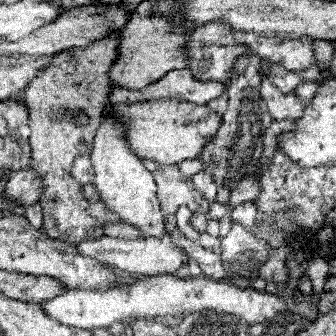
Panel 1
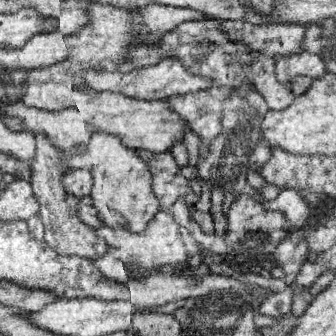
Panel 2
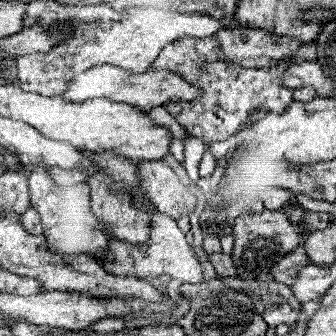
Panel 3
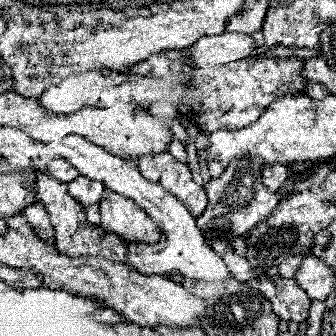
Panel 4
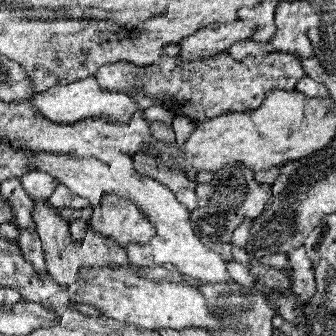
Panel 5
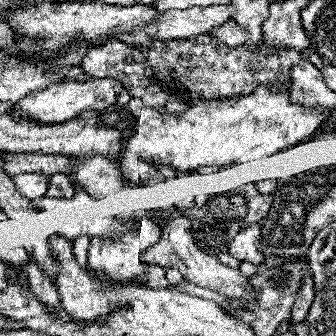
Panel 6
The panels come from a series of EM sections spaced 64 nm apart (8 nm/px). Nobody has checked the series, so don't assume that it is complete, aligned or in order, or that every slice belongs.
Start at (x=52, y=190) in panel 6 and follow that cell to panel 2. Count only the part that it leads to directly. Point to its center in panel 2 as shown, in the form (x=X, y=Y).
(x=87, y=213)

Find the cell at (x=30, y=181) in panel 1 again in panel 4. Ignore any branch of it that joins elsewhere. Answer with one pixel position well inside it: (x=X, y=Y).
(x=5, y=195)

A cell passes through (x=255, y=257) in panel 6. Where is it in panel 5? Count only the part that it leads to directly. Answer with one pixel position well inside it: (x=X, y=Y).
(x=240, y=237)

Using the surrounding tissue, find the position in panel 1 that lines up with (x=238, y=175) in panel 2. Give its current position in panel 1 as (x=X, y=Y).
(x=241, y=185)

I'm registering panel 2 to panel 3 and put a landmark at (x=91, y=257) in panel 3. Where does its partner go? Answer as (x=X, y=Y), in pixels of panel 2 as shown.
(x=94, y=267)

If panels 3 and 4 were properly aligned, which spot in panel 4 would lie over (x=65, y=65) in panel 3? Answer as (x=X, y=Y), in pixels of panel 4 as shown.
(x=55, y=70)

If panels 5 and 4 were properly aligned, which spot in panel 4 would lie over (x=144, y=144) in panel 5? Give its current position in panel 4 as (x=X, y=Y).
(x=152, y=148)

